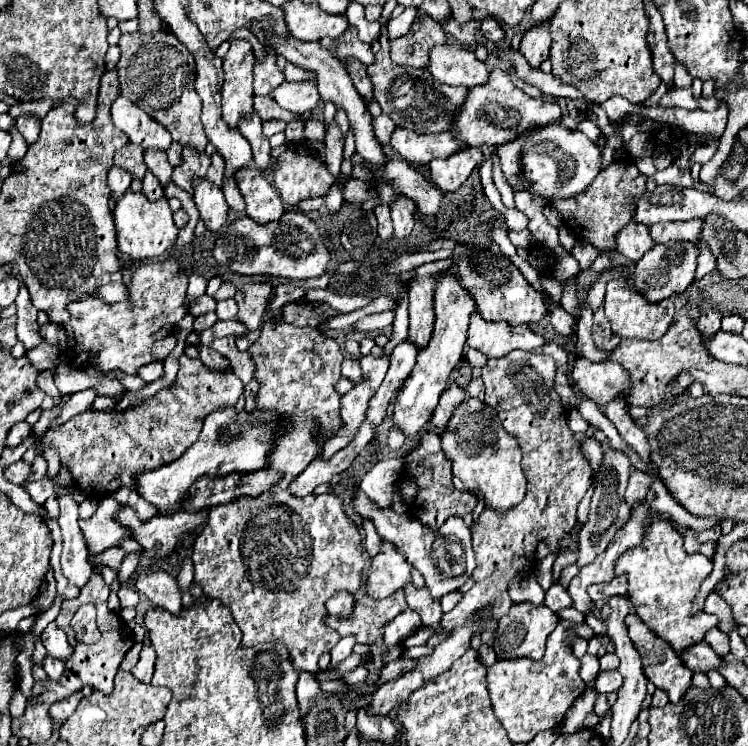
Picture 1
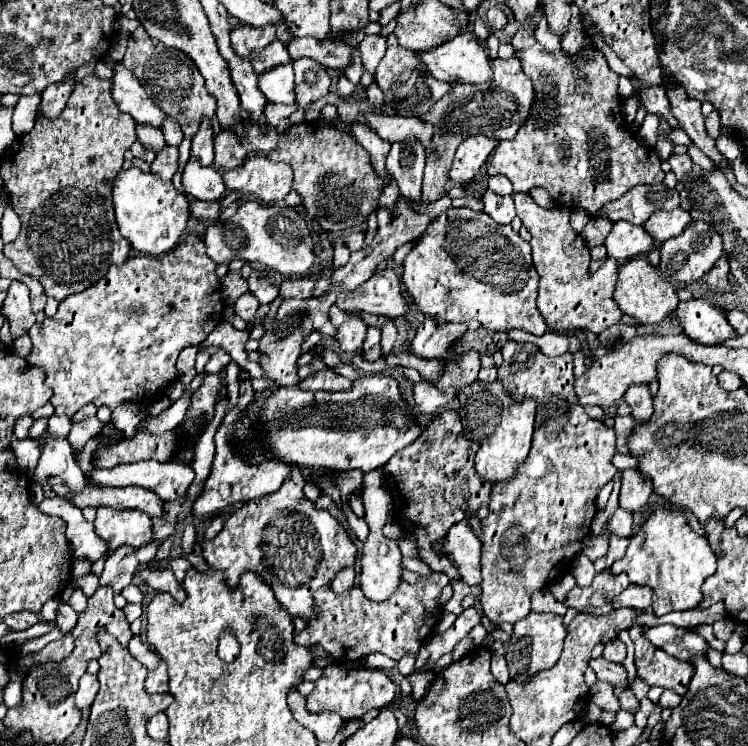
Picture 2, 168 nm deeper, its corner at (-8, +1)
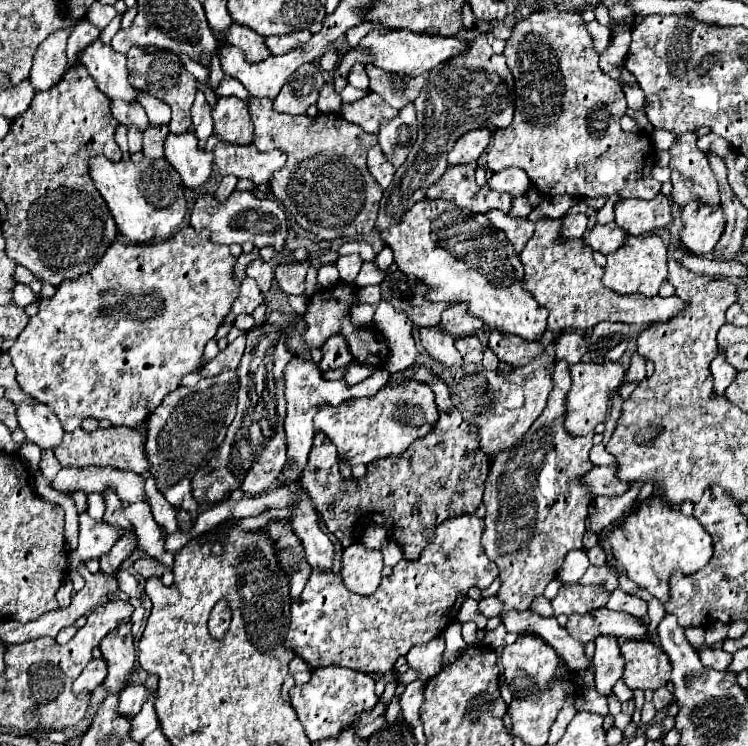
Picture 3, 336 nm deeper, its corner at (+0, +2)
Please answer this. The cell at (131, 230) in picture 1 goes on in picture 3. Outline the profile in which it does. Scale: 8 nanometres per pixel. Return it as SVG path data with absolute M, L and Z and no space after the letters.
M105 156L91 158L89 174L101 192L103 200L107 202L119 232L137 244L157 244L167 240L183 222L187 204L183 196L183 182L175 168L165 160L147 162L143 158L139 164L131 160L111 162Z

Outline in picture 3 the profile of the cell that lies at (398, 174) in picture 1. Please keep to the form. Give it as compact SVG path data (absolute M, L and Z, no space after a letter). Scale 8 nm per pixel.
M251 98L249 114L255 124L253 144L257 146L257 150L259 152L283 150L287 154L287 164L275 172L271 180L271 190L275 198L285 206L285 210L291 212L291 216L297 220L301 228L325 240L333 240L339 236L359 238L373 230L379 200L383 196L383 188L375 182L375 178L371 178L367 164L365 164L365 154L367 154L367 148L377 142L377 136L371 136L363 128L347 122L341 114L317 114L315 118L309 118L305 114L301 116L279 114L273 110L271 100L267 98L263 100Z

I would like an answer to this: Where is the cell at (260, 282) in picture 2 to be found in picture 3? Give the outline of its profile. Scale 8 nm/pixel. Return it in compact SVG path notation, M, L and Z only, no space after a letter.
M257 258L247 266L247 276L259 284L261 292L267 292L271 288L271 280L273 280L273 268L271 268L271 264Z

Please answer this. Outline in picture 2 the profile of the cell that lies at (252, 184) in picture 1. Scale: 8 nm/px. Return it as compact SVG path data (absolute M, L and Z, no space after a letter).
M265 155L249 157L241 167L223 173L225 185L233 191L249 191L265 205L275 205L291 191L293 171L289 163L275 163Z

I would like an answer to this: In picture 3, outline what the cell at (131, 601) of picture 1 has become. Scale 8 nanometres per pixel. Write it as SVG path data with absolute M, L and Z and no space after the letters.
M121 570L119 574L117 574L117 582L119 582L119 590L121 592L125 592L127 596L137 596L137 578L131 574L131 572L127 572L127 570Z

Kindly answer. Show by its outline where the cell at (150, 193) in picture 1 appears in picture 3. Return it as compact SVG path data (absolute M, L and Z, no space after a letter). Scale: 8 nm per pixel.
M149 126L147 134L143 134L143 154L149 160L157 160L165 156L165 140L169 134L169 126Z

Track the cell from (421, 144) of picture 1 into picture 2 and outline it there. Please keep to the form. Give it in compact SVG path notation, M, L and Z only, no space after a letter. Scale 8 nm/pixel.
M371 113L365 117L369 129L373 129L381 139L395 143L395 141L407 141L407 139L419 139L427 153L431 153L431 135L433 127L429 123L419 121L417 117L387 117Z

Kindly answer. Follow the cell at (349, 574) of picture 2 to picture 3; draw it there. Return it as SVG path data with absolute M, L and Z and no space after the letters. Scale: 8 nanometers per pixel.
M301 492L301 498L291 502L293 504L293 528L301 536L305 552L307 552L307 562L311 564L313 570L331 570L333 558L335 558L335 546L327 534L321 532L317 512L311 506L311 500L307 492Z

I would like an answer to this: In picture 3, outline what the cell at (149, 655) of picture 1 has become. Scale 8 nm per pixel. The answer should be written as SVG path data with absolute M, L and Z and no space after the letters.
M131 684L131 686L127 686L123 690L121 698L119 698L119 712L135 716L141 710L141 706L147 702L149 694L151 692L143 684Z

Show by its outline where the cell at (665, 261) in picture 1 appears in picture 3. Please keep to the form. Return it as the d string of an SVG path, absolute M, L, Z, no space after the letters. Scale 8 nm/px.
M685 206L681 212L681 246L693 256L709 254L723 232L723 214L719 206Z

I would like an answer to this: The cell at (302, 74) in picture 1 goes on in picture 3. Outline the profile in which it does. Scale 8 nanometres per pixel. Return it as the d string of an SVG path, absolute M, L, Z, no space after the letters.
M303 64L283 84L279 96L273 100L273 108L285 114L305 114L305 110L317 102L319 90L325 84L321 70L315 64Z

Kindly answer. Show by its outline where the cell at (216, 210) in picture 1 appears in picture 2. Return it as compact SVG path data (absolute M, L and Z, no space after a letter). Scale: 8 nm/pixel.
M191 157L183 167L183 189L187 195L199 201L217 201L225 197L223 175L215 167L203 167Z

